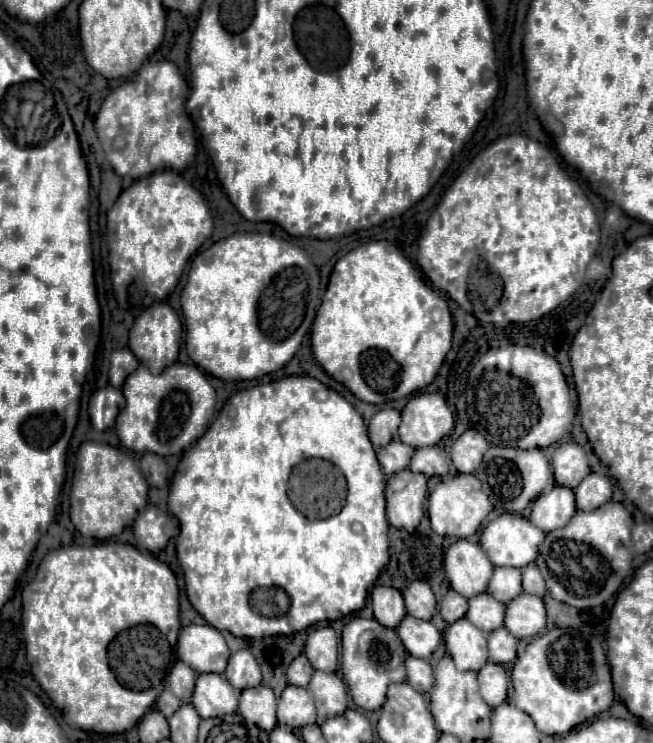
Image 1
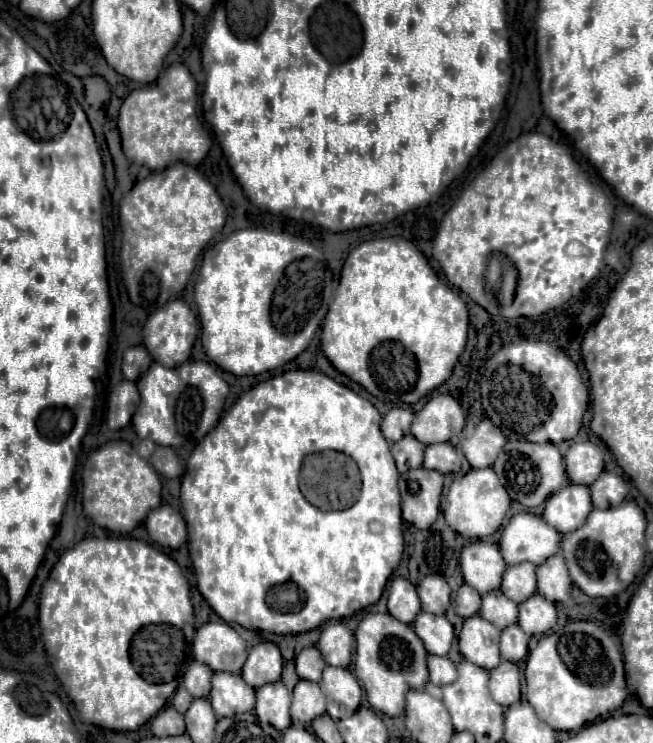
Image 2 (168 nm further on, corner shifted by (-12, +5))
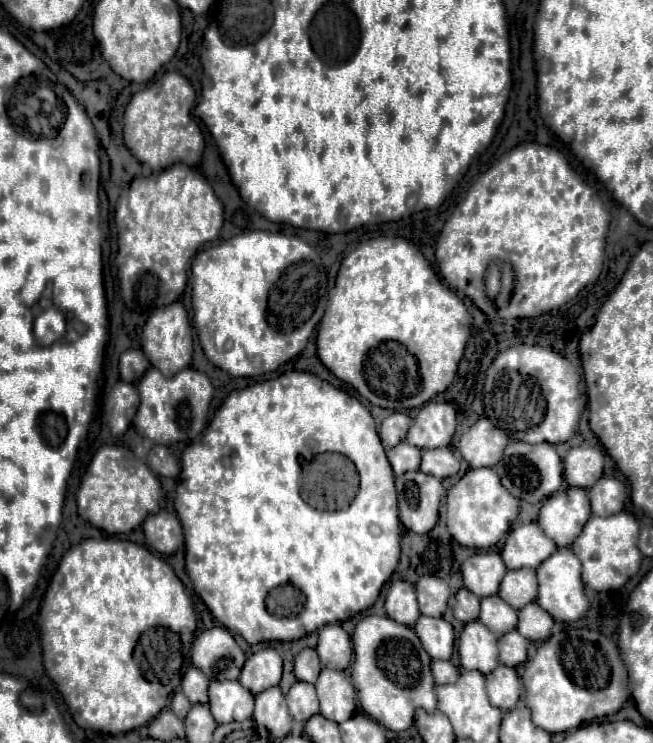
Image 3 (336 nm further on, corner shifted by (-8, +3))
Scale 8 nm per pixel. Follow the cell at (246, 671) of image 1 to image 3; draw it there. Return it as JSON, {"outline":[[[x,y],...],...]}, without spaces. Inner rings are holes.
{"outline":[[[264,648],[252,654],[240,674],[240,684],[252,694],[260,694],[266,688],[278,686],[282,678],[282,658],[274,648]]]}

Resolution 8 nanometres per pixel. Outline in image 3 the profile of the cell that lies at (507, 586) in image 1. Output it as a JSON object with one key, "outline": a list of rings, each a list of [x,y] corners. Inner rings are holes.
{"outline":[[[532,568],[508,570],[500,584],[498,594],[514,610],[520,610],[520,608],[524,608],[524,604],[534,602],[534,598],[536,598],[536,570],[532,570]]]}

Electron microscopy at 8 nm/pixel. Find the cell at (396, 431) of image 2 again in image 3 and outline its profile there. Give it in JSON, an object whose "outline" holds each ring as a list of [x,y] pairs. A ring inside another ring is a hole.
{"outline":[[[400,412],[384,418],[382,426],[378,428],[382,444],[384,446],[396,446],[398,442],[402,442],[406,438],[406,432],[410,426],[412,426],[412,418],[406,414],[400,414]]]}

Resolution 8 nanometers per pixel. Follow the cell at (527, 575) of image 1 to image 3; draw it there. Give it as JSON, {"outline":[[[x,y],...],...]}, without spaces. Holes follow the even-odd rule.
{"outline":[[[570,548],[556,550],[538,568],[538,598],[536,598],[536,602],[556,622],[576,622],[590,608],[590,602],[588,602],[586,592],[584,592],[584,582],[582,582],[582,576],[580,576],[580,568],[582,568],[582,564],[580,564],[580,560],[574,556],[574,552]]]}

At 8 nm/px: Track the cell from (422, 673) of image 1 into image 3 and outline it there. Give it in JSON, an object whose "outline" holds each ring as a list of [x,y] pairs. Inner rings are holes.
{"outline":[[[434,660],[432,662],[432,674],[436,684],[450,684],[458,680],[458,668],[454,668],[450,662],[442,662],[442,660]]]}

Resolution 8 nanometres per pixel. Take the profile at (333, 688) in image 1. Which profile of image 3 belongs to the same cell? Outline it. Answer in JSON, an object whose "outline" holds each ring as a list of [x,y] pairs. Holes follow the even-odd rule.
{"outline":[[[324,668],[316,682],[320,714],[334,722],[344,722],[356,708],[356,690],[346,672]]]}

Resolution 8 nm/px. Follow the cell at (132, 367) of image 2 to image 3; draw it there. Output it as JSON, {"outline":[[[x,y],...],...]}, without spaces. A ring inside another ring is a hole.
{"outline":[[[126,350],[120,356],[120,378],[124,382],[136,384],[142,378],[142,374],[146,372],[148,366],[150,364],[148,364],[148,360],[146,360],[142,350]]]}

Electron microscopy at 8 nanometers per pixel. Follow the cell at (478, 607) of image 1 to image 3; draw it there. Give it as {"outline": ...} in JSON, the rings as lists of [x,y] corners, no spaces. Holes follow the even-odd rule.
{"outline":[[[488,596],[482,600],[482,612],[480,612],[480,622],[486,628],[492,628],[492,632],[504,634],[512,632],[518,624],[518,616],[514,608],[508,608],[500,596]]]}

